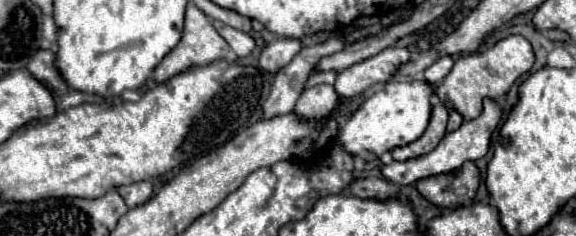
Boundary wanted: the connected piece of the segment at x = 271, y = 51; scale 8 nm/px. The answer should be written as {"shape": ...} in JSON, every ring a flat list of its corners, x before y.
{"shape":[[275,39,259,55,259,69,265,73,277,73,301,51,299,39]]}

